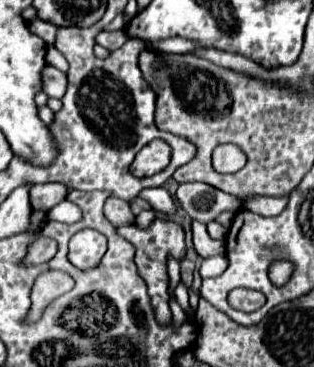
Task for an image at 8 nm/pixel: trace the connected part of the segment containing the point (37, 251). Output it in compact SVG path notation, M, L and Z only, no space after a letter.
M37 239L27 253L27 263L31 265L39 265L49 261L53 255L57 253L57 243L53 239Z

